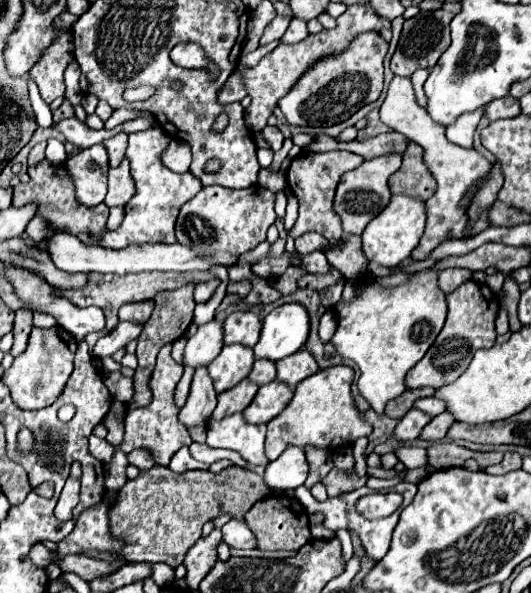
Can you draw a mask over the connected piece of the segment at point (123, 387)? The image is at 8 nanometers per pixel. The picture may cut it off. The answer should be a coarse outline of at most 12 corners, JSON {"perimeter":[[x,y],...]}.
{"perimeter":[[120,371],[108,373],[104,383],[114,399],[132,401],[132,379]]}

